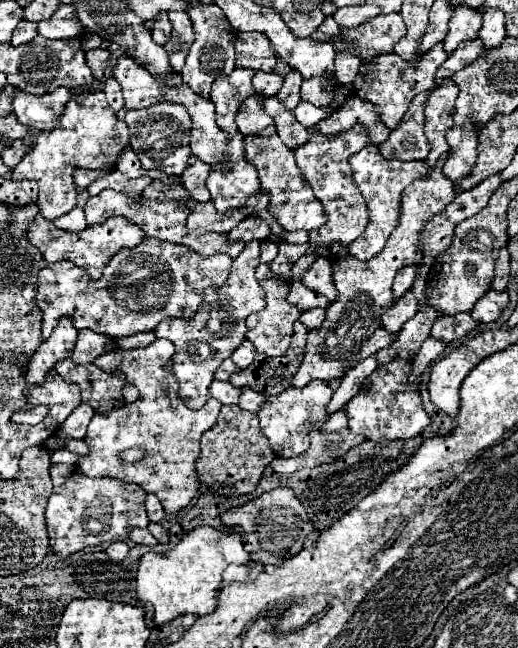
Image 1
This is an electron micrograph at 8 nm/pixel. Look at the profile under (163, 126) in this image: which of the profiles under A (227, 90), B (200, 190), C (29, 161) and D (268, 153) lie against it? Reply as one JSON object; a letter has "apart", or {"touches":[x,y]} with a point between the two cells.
{"A":"apart","B":{"touches":[186,166]},"C":{"touches":[128,131]},"D":"apart"}

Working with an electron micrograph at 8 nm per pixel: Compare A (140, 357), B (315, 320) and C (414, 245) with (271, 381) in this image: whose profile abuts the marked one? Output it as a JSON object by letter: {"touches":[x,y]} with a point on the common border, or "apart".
{"A":"apart","B":{"touches":[303,324]},"C":{"touches":[301,361]}}

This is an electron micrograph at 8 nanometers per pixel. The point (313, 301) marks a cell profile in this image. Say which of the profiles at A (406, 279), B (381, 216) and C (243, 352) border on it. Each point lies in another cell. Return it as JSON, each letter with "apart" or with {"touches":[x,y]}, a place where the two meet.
{"A":"apart","B":"apart","C":"apart"}

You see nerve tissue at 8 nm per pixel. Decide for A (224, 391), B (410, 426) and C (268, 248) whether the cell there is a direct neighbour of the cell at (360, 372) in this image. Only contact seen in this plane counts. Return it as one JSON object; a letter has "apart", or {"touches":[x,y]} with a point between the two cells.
{"A":"apart","B":{"touches":[361,387]},"C":"apart"}

